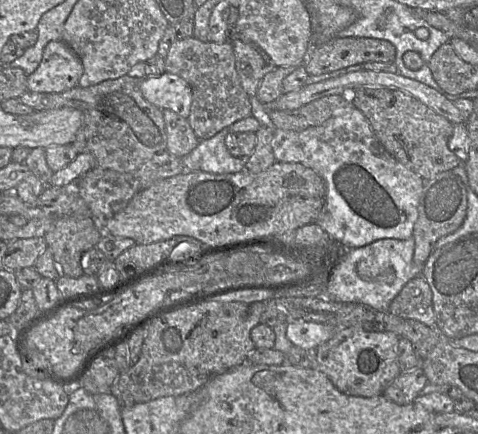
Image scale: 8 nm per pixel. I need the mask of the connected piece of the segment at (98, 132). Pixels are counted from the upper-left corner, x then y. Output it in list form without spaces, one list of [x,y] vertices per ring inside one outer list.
[[[124,75],[86,88],[77,86],[61,93],[35,93],[27,90],[19,99],[34,111],[60,108],[82,111],[84,123],[72,146],[78,153],[92,154],[96,167],[128,173],[137,170],[167,148],[163,112],[143,97],[141,80]]]

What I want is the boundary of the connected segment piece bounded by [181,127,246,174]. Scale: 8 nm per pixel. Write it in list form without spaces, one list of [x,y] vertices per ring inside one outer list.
[[[226,127],[213,137],[199,141],[193,151],[181,158],[186,171],[211,174],[244,171],[246,158],[233,157],[225,145],[225,137],[229,132],[229,127]]]

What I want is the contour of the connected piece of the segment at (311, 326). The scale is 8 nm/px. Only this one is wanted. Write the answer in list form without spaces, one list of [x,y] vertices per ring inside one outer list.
[[[291,321],[287,324],[286,336],[292,345],[308,351],[330,340],[338,331],[328,324]]]

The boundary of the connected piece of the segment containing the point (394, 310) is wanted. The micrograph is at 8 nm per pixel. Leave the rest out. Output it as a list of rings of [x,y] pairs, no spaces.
[[[421,275],[409,281],[392,301],[389,313],[435,327],[432,292]]]

